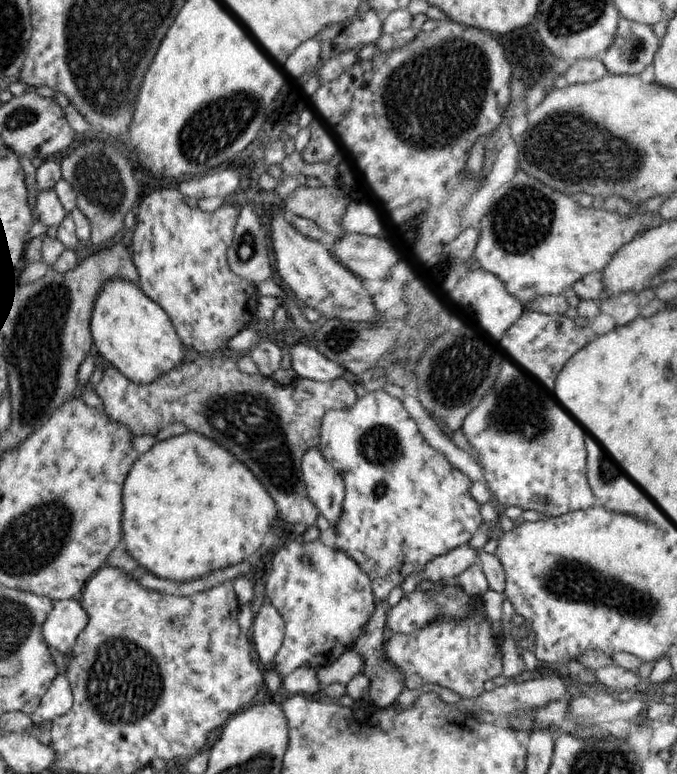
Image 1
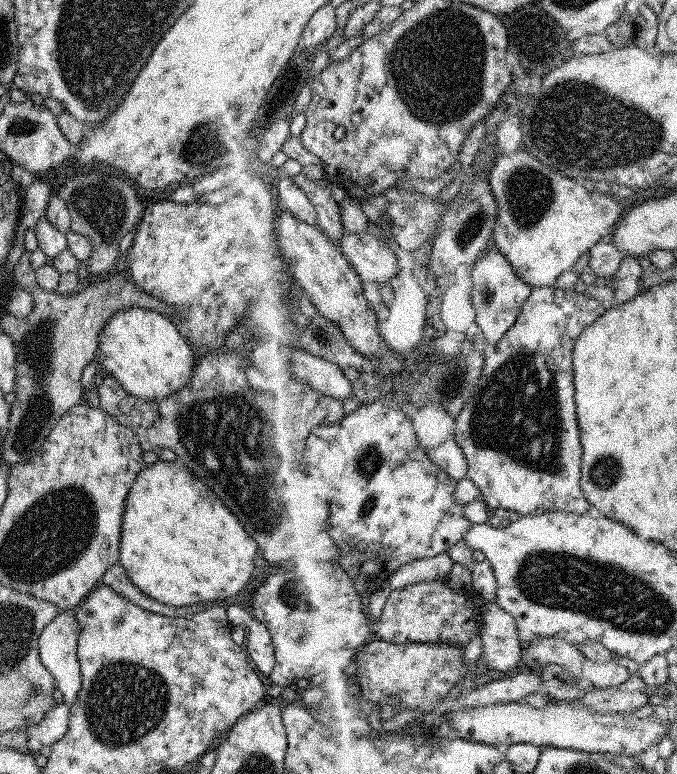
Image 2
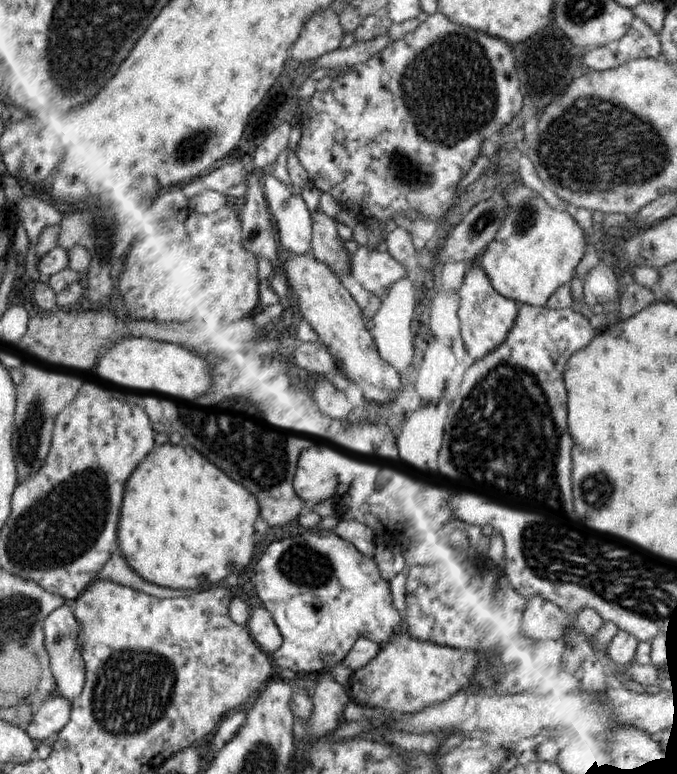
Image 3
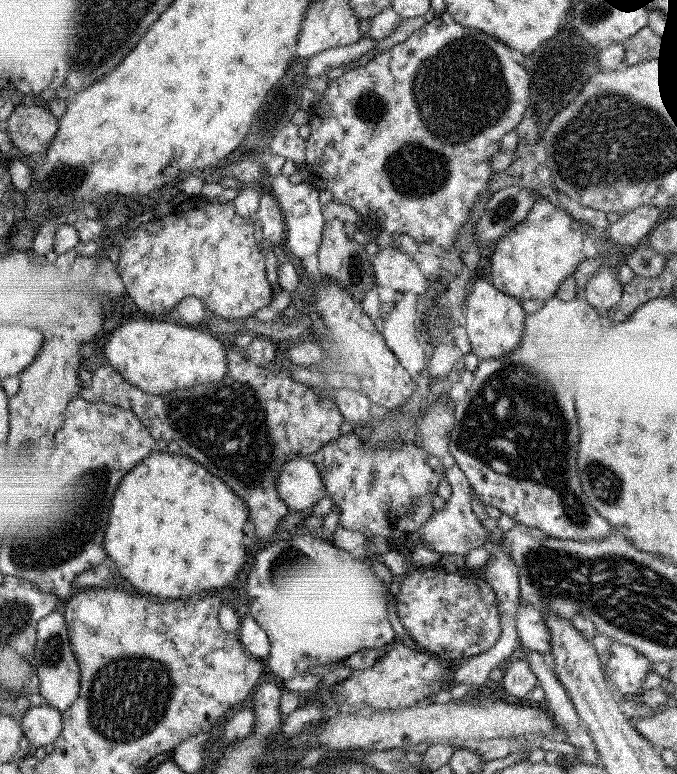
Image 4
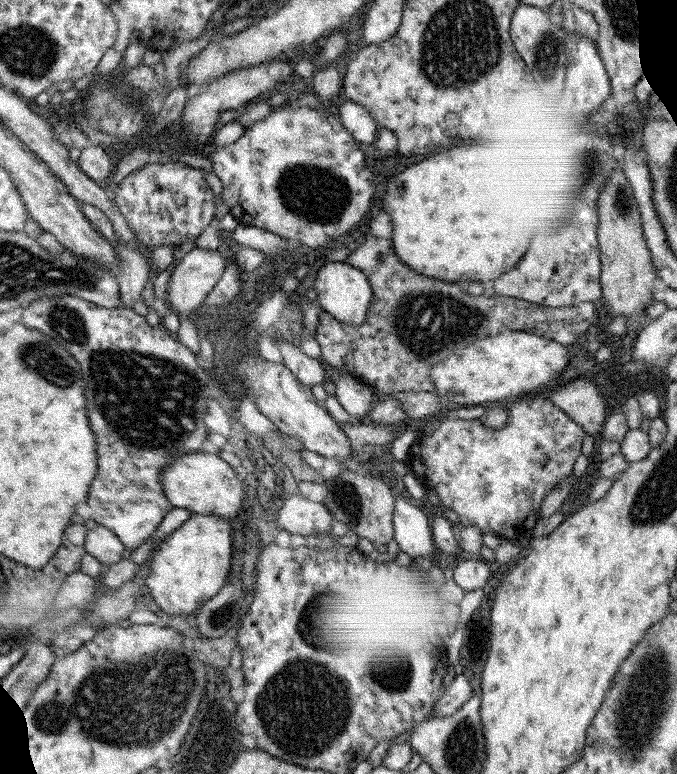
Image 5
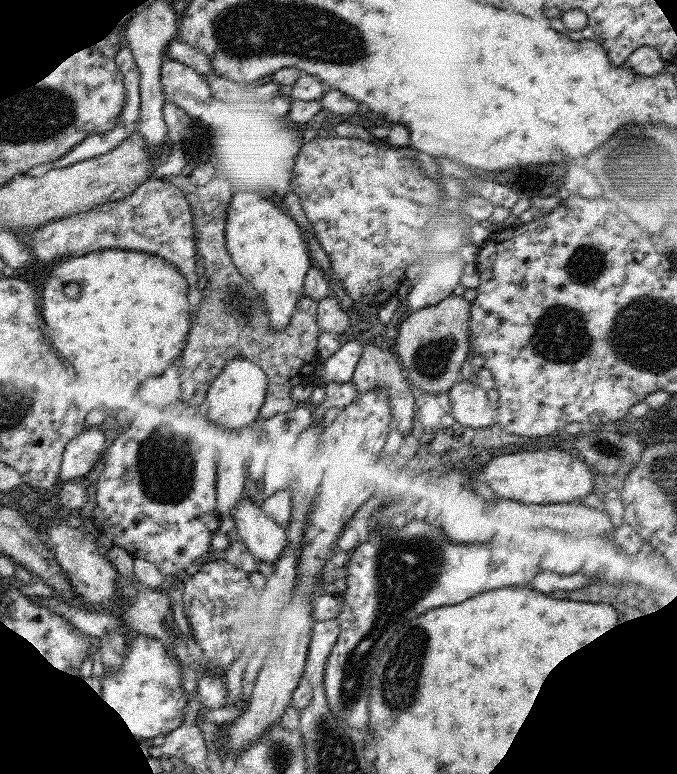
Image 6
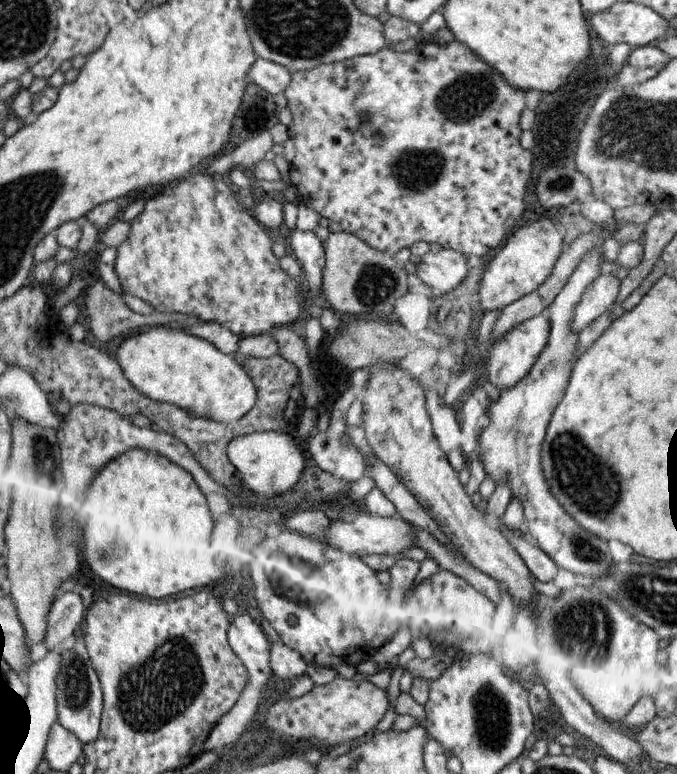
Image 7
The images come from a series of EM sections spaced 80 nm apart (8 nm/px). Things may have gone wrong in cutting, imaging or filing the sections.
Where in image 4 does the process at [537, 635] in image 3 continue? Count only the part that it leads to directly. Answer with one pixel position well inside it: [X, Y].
[533, 635]

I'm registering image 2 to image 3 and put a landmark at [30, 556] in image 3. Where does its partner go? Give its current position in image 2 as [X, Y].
[28, 564]

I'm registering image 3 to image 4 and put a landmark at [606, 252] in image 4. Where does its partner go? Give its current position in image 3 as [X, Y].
[599, 255]

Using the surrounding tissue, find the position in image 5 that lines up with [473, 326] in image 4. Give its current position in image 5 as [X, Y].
[236, 486]

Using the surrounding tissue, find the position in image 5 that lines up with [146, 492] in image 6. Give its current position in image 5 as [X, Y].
[295, 164]

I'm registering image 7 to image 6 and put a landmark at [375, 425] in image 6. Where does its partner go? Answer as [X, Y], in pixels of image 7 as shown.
[386, 365]

